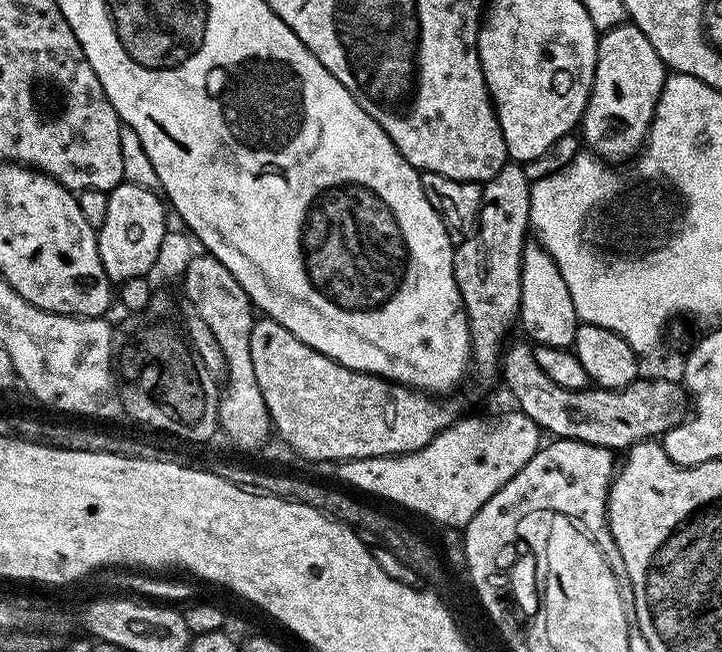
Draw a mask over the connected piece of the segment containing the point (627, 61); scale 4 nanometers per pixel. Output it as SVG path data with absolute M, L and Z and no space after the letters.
M631 22L619 24L617 28L611 28L609 32L603 33L595 41L595 46L596 69L592 93L578 125L578 132L587 151L616 166L621 162L631 161L643 149L644 141L648 139L648 128L656 113L656 103L664 89L666 69L662 58L658 58L658 50L650 46L650 38L646 38L646 34L642 34L642 30L638 30L638 26Z

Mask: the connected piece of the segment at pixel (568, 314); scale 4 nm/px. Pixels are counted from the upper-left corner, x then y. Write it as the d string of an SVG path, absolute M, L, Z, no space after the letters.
M532 242L524 249L522 266L520 267L520 281L522 282L522 298L520 299L520 315L518 317L519 327L524 327L524 332L533 345L542 348L566 348L571 349L576 343L576 303L570 298L570 286L562 278L558 266L548 257L539 242Z

